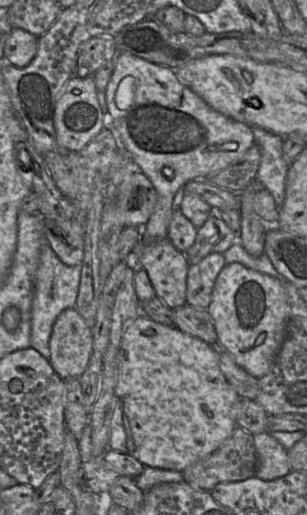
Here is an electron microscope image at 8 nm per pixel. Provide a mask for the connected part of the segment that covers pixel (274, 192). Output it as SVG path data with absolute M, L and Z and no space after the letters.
M250 126L254 142L261 154L259 168L255 180L267 189L277 207L281 207L285 199L285 181L290 163L283 156L283 138L273 132Z

